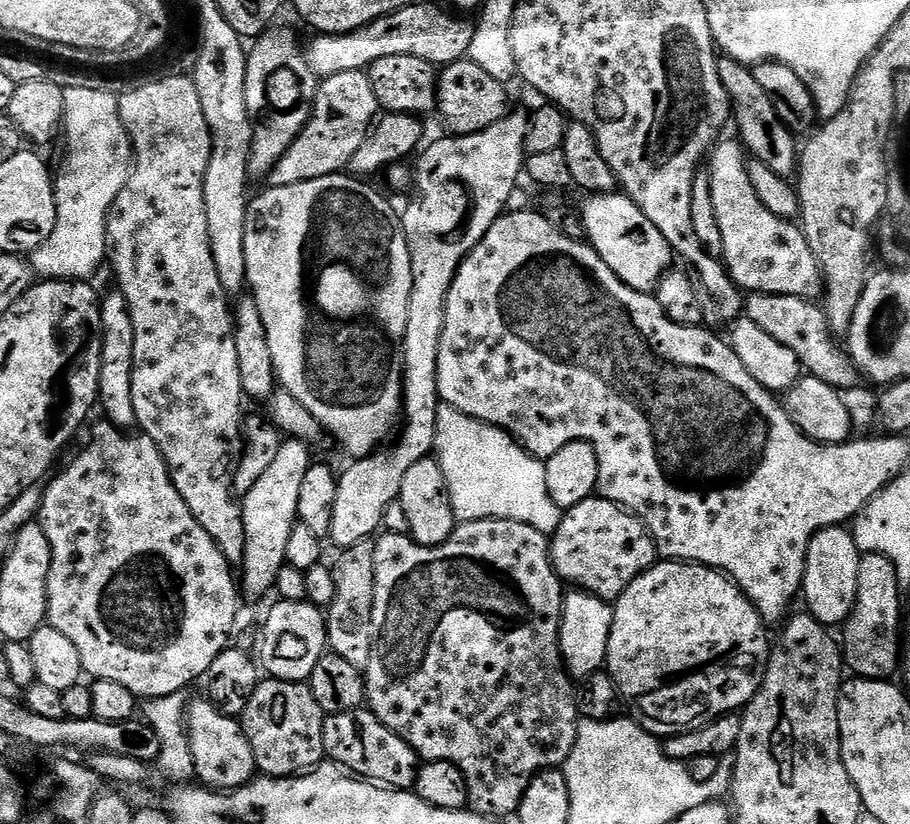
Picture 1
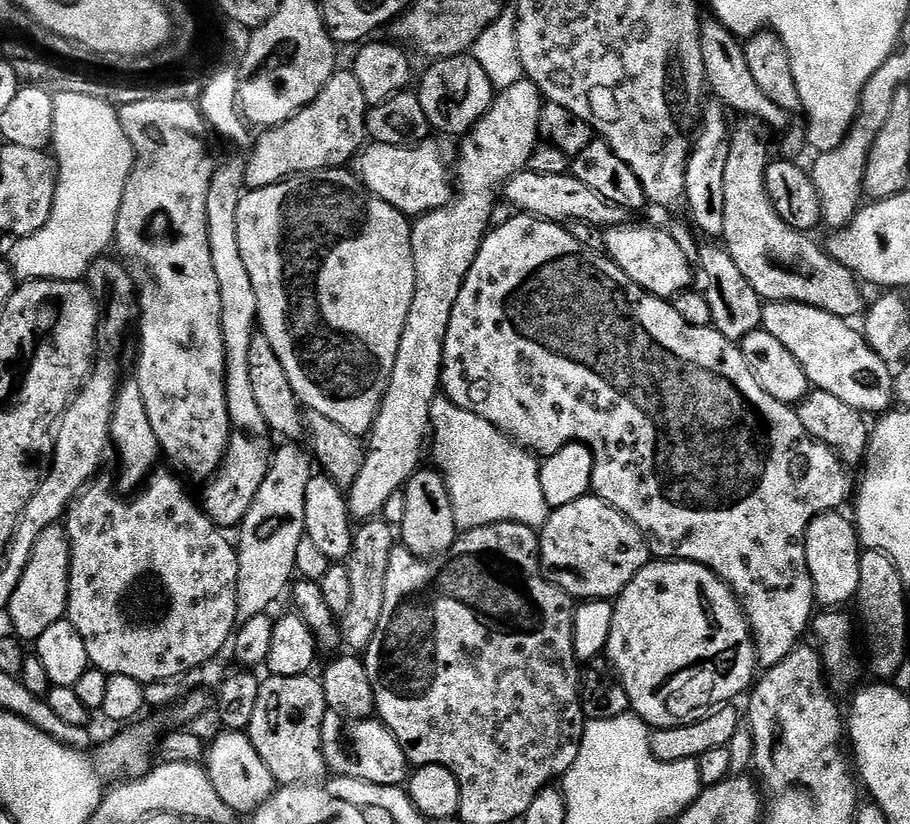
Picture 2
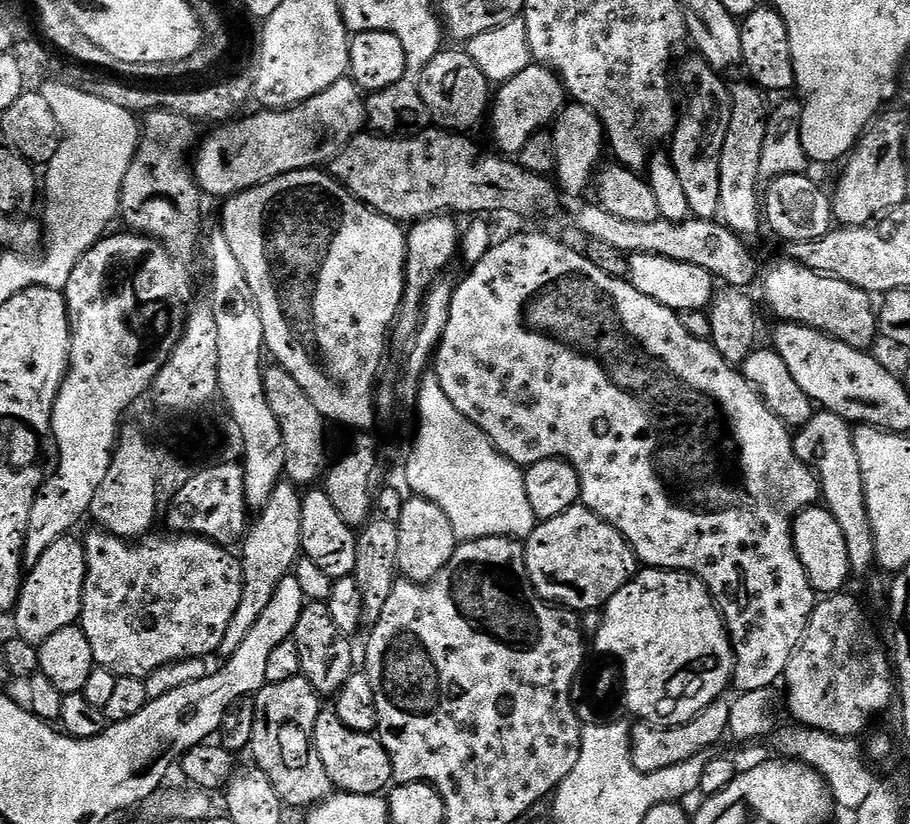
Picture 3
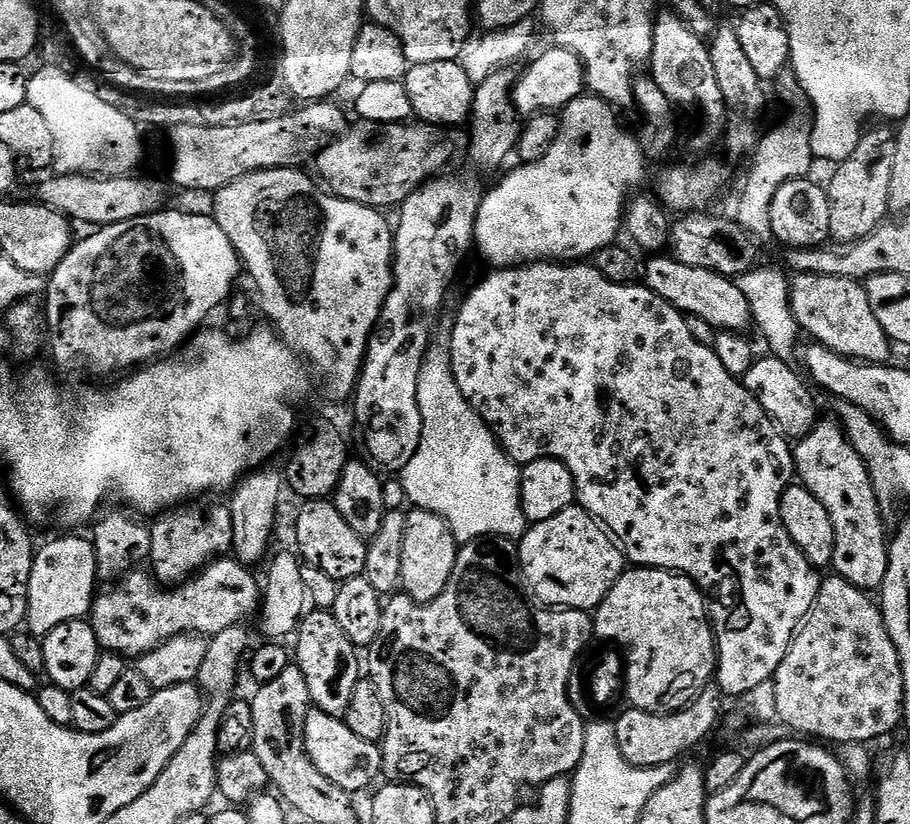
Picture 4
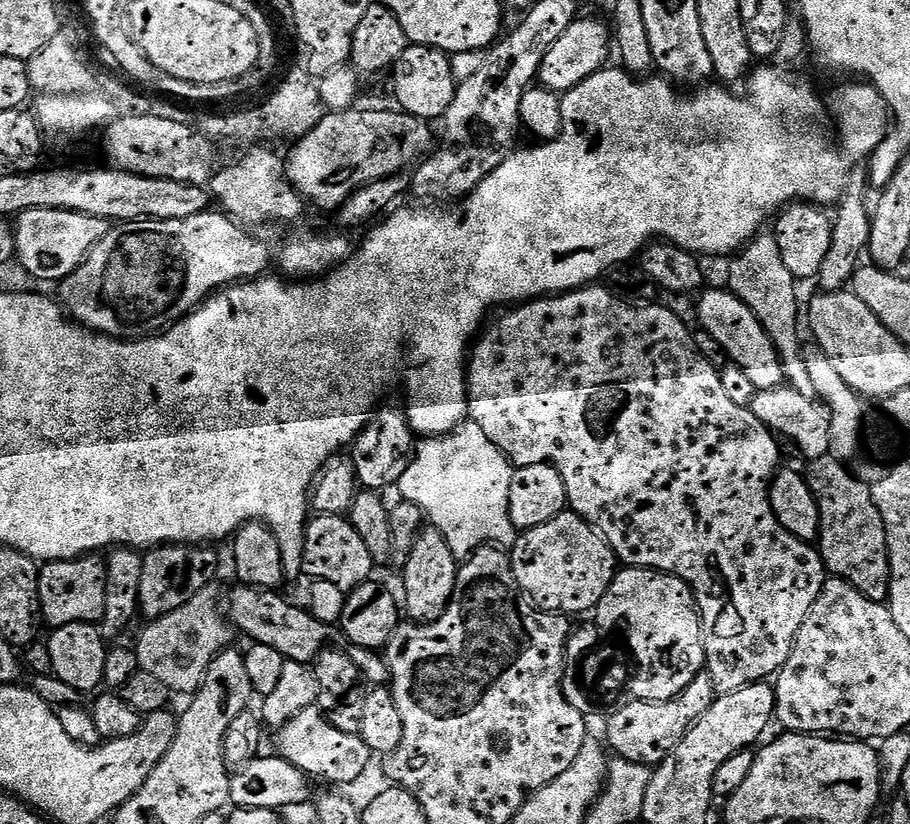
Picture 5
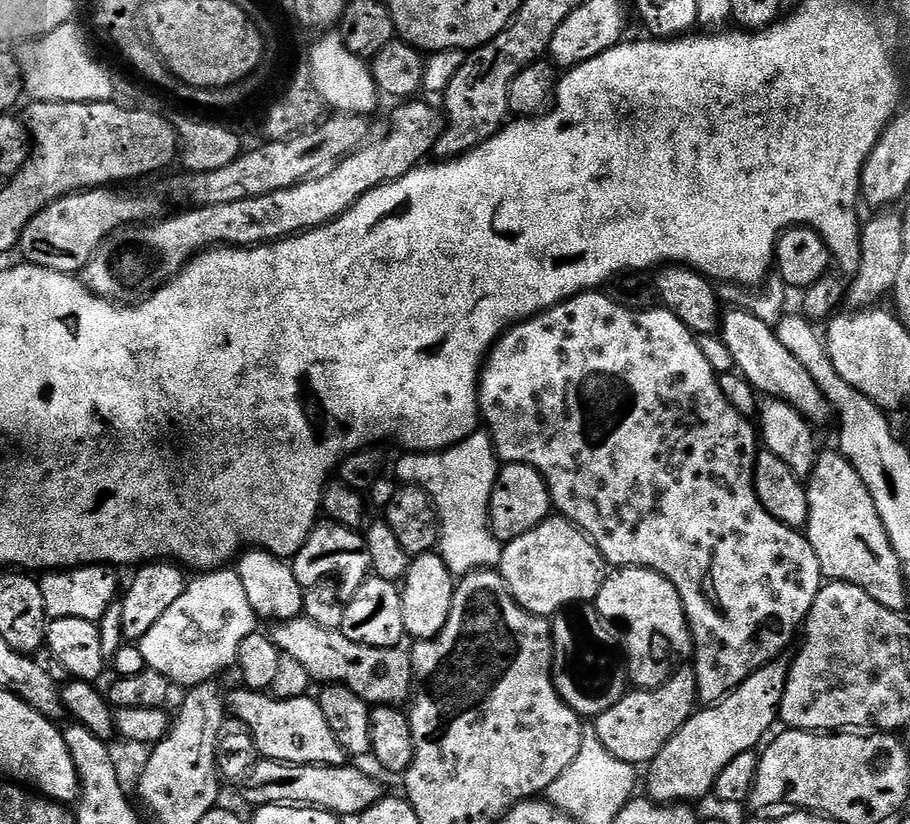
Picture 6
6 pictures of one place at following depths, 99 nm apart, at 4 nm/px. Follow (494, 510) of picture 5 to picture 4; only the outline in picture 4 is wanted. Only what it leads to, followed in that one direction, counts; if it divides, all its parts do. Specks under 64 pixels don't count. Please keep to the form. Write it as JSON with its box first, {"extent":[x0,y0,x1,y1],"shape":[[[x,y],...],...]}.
{"extent":[402,327,529,545],"shape":[[[437,327],[426,350],[422,374],[418,374],[418,406],[422,414],[422,442],[402,473],[407,503],[421,512],[441,516],[461,545],[480,542],[485,538],[519,541],[529,527],[520,505],[520,468],[500,447],[496,436],[488,429],[488,423],[472,409],[470,402],[466,402],[462,390],[458,390],[452,369],[451,327]]]}

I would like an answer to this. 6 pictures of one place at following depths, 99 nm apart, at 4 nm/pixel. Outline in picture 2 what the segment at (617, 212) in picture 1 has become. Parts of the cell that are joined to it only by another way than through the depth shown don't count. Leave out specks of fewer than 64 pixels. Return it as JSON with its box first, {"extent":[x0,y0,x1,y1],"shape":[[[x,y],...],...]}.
{"extent":[604,224,694,301],"shape":[[[636,224],[633,228],[629,226],[617,226],[607,229],[604,236],[604,246],[606,249],[607,259],[619,266],[622,274],[626,274],[628,283],[641,288],[644,292],[649,292],[652,296],[656,296],[660,300],[671,301],[682,292],[689,291],[694,284],[694,268],[689,263],[686,254],[682,254],[682,250],[675,245],[674,238],[668,230],[664,228],[643,228],[642,225]]]}

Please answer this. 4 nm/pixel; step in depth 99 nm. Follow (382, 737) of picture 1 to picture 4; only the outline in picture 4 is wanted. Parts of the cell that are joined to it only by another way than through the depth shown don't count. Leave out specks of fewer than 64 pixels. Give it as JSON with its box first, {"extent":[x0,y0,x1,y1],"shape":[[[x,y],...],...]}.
{"extent":[304,711,384,794],"shape":[[[309,711],[304,731],[304,749],[308,751],[314,766],[318,766],[318,770],[322,770],[322,774],[326,774],[326,778],[330,778],[334,786],[342,786],[342,790],[353,794],[364,792],[368,787],[371,789],[377,783],[375,780],[381,779],[384,770],[384,754],[380,744],[366,742],[366,738],[358,738],[358,734],[354,734],[354,730],[350,730],[348,723],[341,717],[331,716],[325,712]]]}

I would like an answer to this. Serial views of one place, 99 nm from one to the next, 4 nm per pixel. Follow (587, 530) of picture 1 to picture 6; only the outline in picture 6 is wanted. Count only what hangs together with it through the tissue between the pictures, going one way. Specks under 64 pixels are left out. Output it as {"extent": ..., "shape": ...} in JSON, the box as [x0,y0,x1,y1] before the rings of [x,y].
{"extent":[498,514,606,618],"shape":[[[552,514],[534,526],[534,530],[504,544],[498,571],[510,594],[527,612],[551,618],[569,606],[595,601],[598,590],[602,590],[606,561],[580,527],[559,514]]]}

